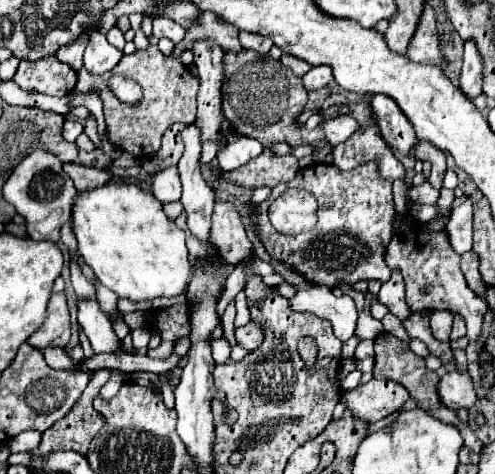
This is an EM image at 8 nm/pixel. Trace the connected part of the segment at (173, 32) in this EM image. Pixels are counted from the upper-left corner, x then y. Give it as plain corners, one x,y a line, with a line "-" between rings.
154,17
152,25
154,25
154,35
158,39
168,37
172,43
180,43
184,39
184,27
180,27
178,23
174,23
168,17

